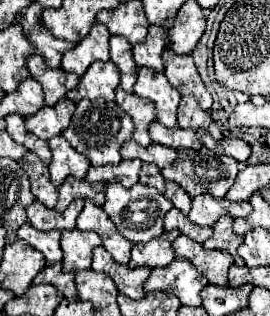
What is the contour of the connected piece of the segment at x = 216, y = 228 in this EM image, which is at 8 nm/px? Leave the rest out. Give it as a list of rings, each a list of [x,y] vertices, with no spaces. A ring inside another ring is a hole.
[[[223,215],[215,225],[213,225],[213,237],[209,237],[205,243],[205,249],[217,249],[217,251],[227,251],[233,255],[235,263],[241,267],[245,261],[237,255],[237,249],[241,245],[241,235],[233,231],[233,217]]]

